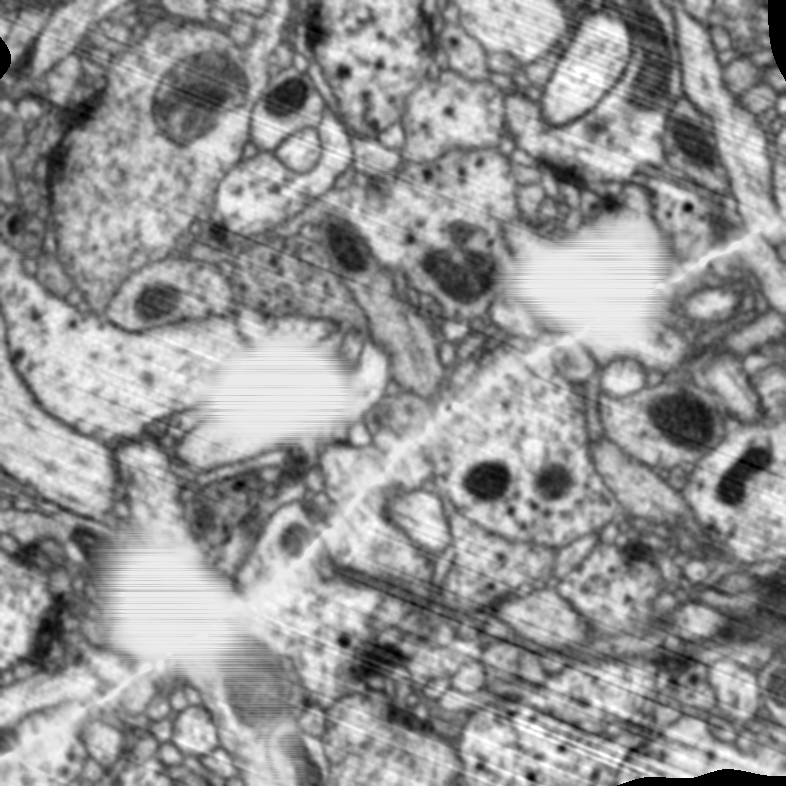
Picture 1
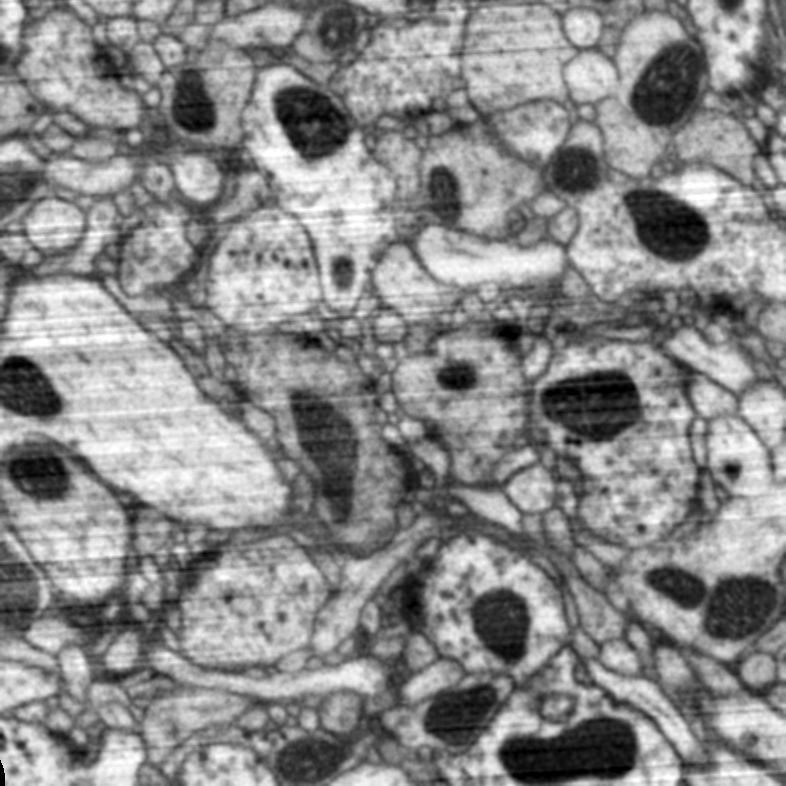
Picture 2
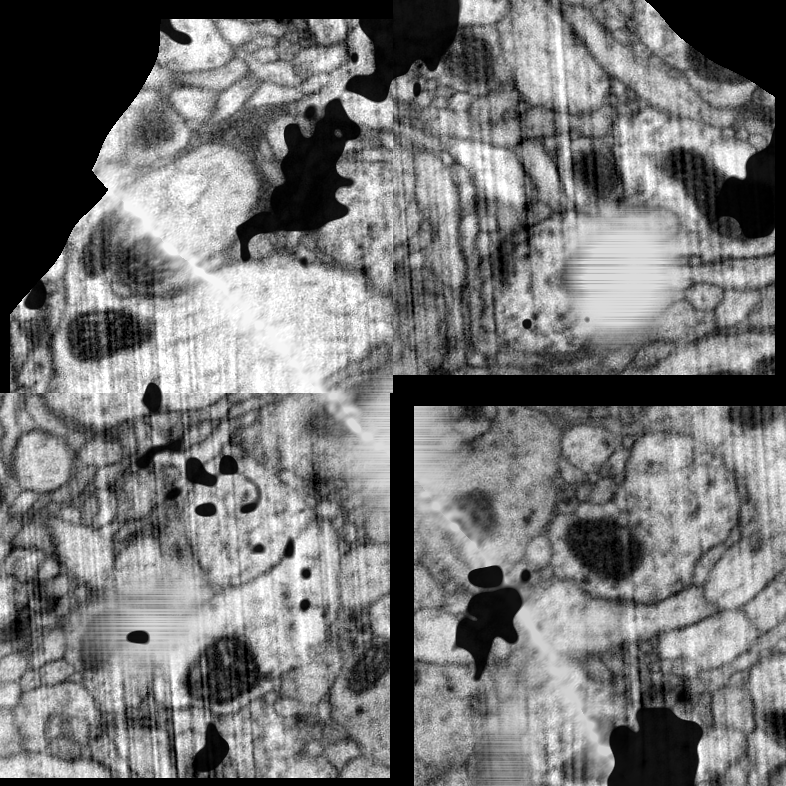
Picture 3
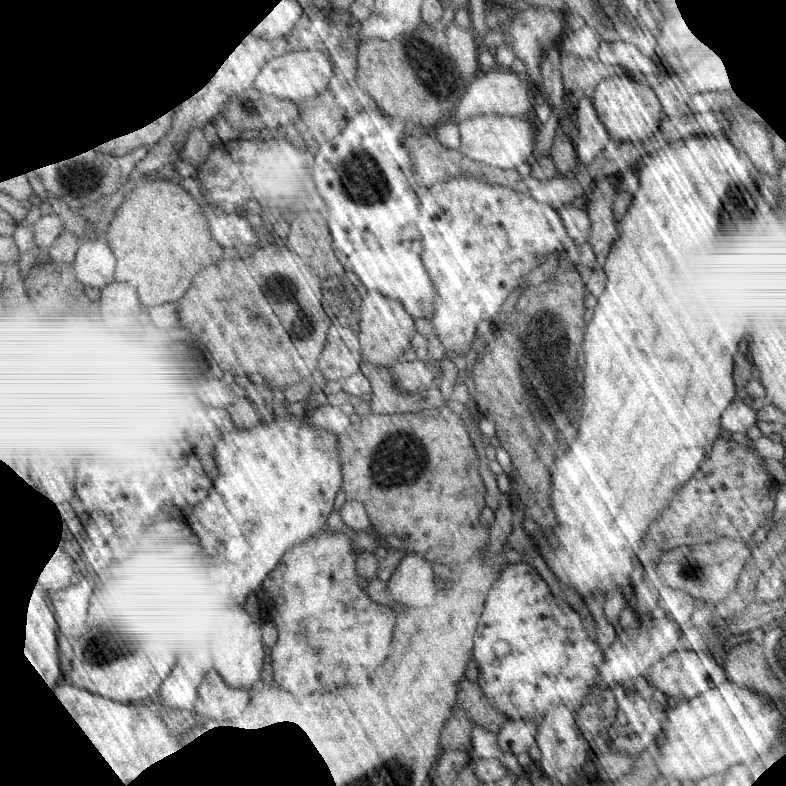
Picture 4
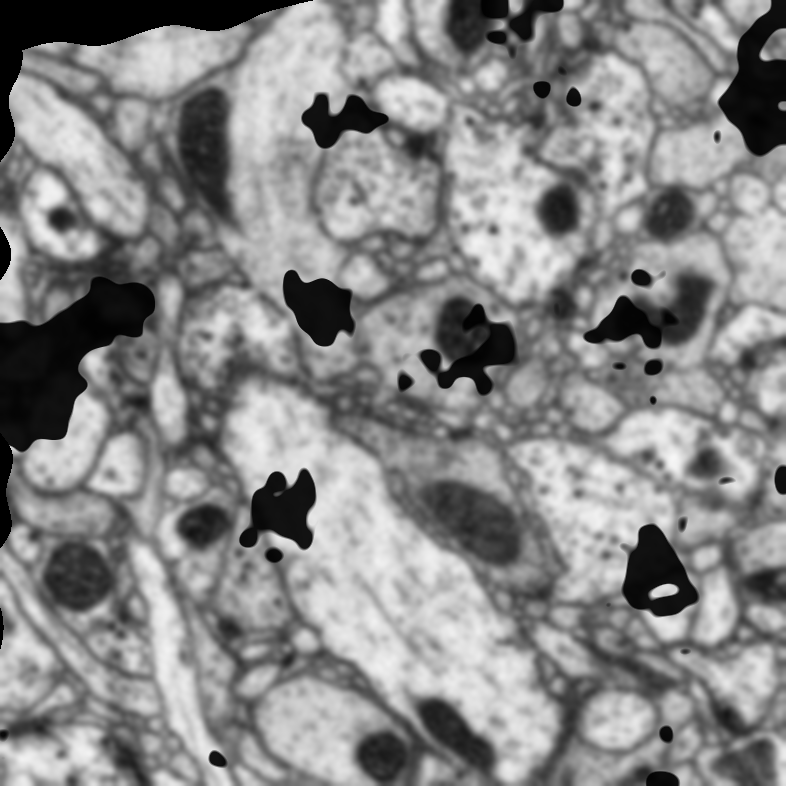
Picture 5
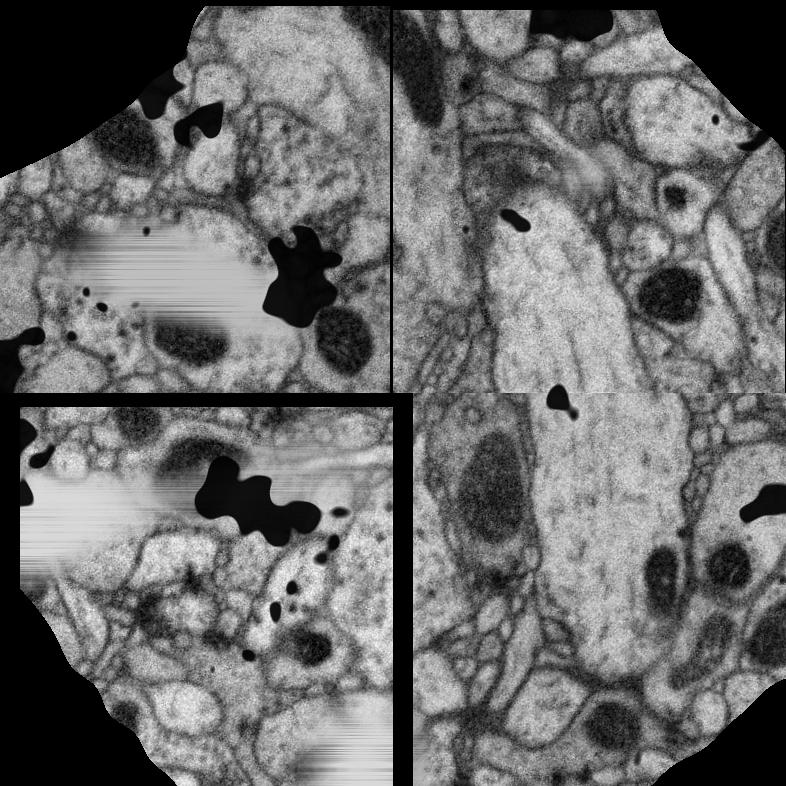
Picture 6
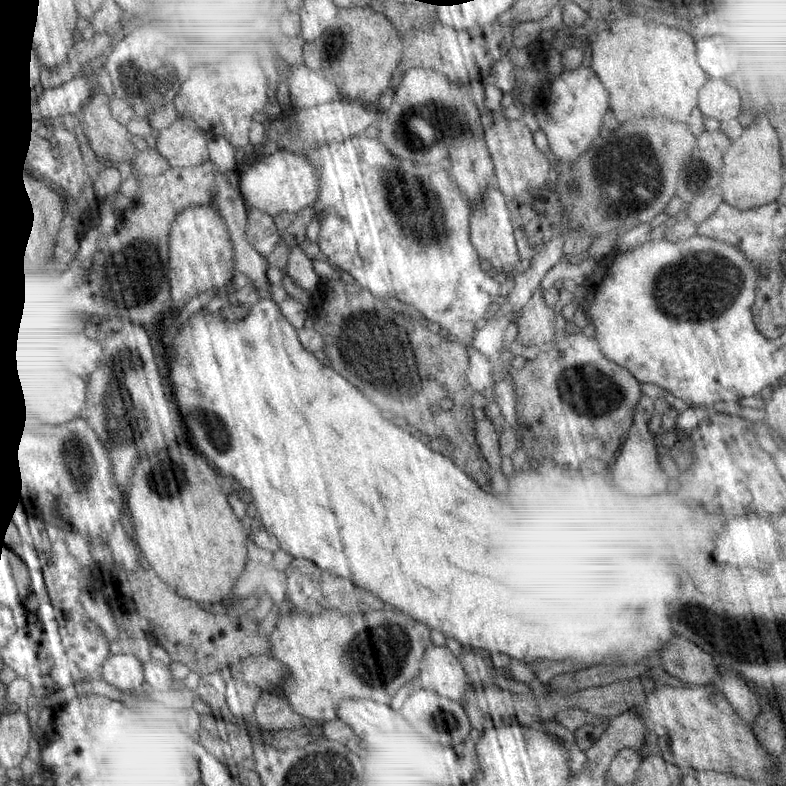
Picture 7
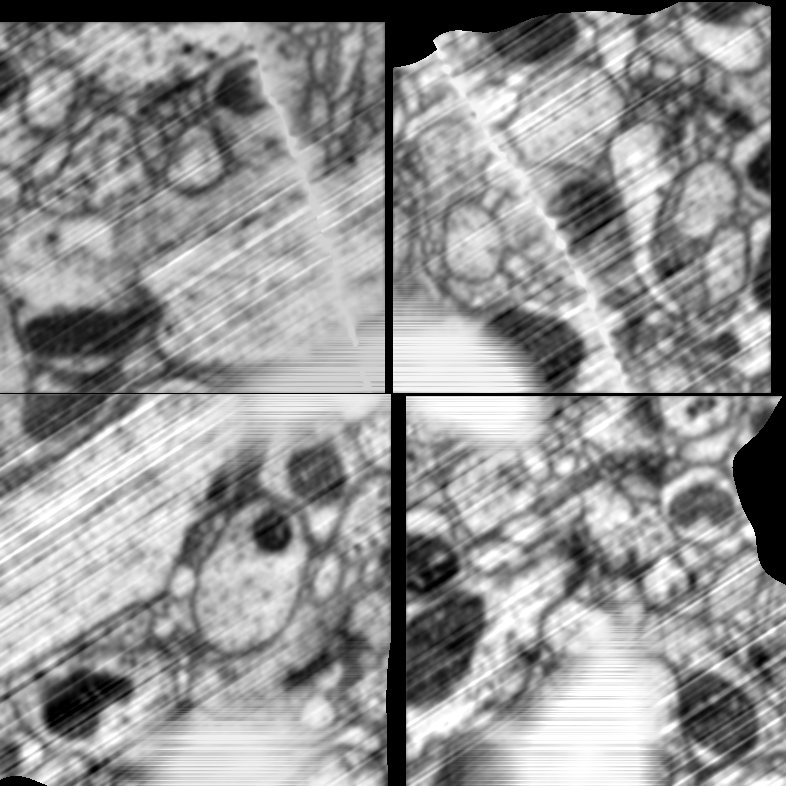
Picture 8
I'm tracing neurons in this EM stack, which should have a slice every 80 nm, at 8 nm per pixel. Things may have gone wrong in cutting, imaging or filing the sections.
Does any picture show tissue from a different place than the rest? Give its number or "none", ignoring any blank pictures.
1

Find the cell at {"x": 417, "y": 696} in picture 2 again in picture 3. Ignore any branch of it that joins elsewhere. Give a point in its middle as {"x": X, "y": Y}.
{"x": 534, "y": 156}

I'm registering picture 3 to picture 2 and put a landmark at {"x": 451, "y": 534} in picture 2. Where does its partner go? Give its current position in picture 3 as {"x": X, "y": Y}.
{"x": 501, "y": 334}

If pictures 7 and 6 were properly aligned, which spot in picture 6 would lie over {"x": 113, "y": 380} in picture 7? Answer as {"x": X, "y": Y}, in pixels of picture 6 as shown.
{"x": 699, "y": 665}

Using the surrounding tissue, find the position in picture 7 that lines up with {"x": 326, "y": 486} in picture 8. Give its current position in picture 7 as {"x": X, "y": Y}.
{"x": 117, "y": 441}

